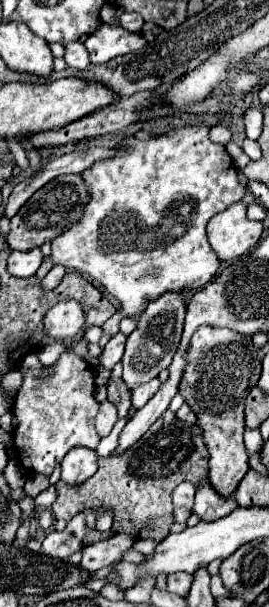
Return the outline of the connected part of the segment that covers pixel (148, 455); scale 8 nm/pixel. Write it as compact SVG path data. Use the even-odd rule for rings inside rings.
M166 410L152 428L128 450L112 458L100 460L98 472L92 480L80 486L70 486L58 482L58 498L52 504L52 514L56 520L72 520L74 514L90 510L94 506L110 506L114 510L114 532L128 532L134 538L164 538L174 524L172 490L188 480L200 486L200 480L208 478L208 450L202 448L202 430L196 424L186 424L176 420L176 416Z

